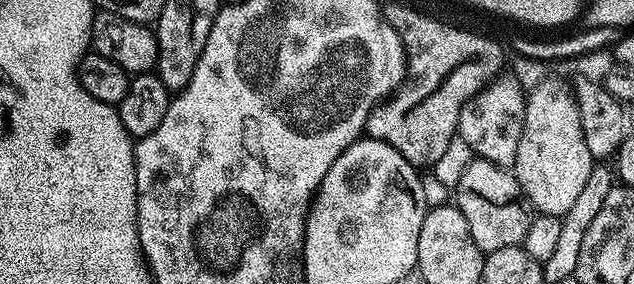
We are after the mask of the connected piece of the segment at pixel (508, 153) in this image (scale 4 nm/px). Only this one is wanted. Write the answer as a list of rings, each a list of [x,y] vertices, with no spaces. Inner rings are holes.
[[[506,75],[491,80],[466,103],[464,110],[460,110],[456,135],[468,142],[477,159],[487,160],[501,168],[513,169],[516,146],[520,146],[520,134],[524,130],[527,93],[524,88],[522,92],[521,86]]]

